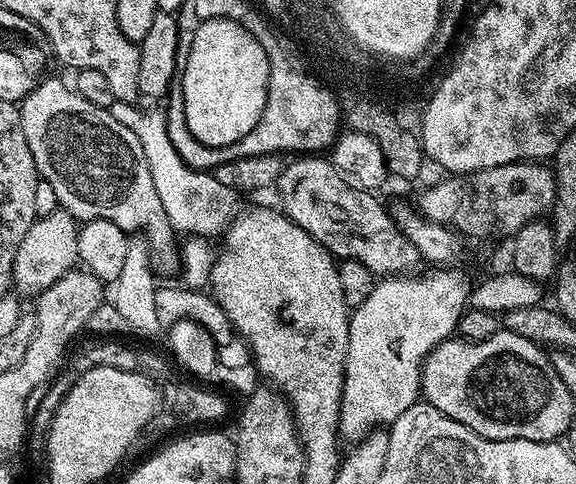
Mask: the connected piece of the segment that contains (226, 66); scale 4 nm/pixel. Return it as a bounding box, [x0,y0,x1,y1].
[180,18,270,147]

